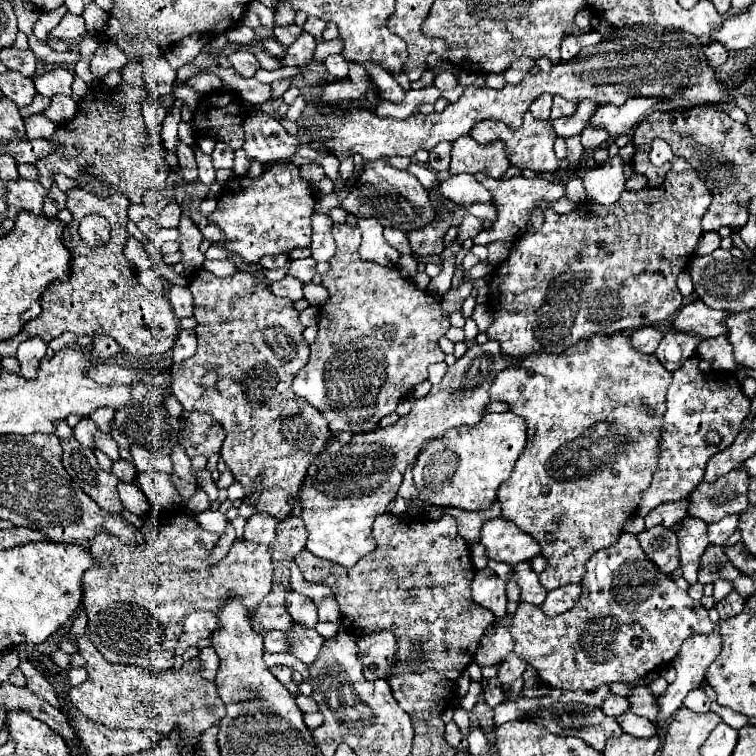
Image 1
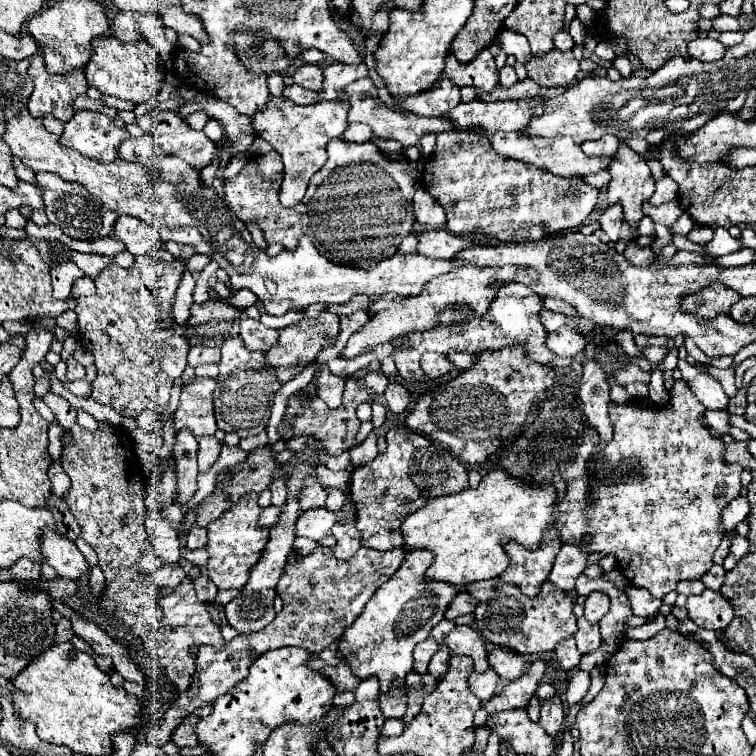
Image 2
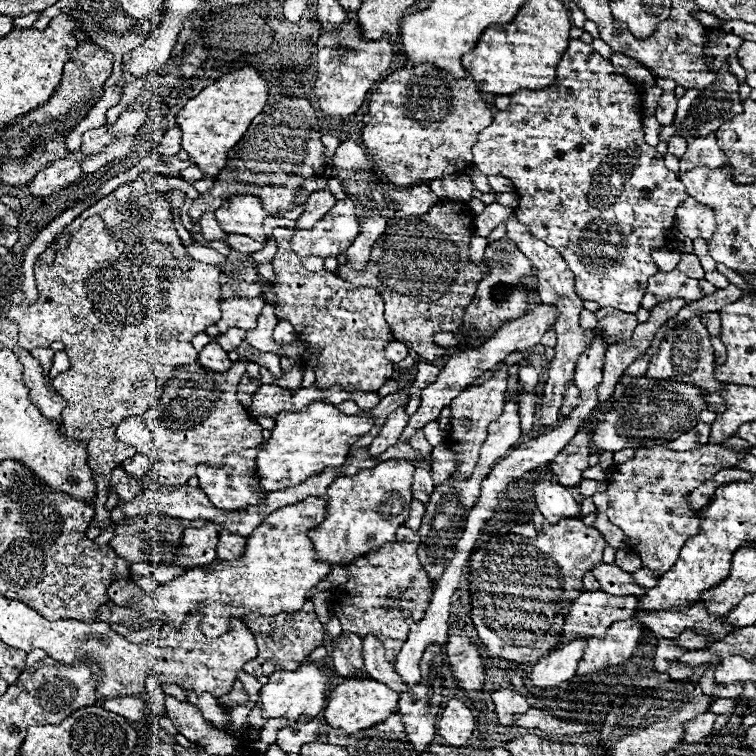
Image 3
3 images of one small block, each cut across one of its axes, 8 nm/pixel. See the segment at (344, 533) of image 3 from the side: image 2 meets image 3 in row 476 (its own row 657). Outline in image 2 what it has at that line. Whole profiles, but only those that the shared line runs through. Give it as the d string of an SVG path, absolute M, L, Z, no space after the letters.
M408 552L394 576L374 592L364 612L340 636L338 656L346 660L354 676L360 680L368 680L372 676L378 678L382 692L404 684L406 674L412 670L412 652L416 644L428 638L430 630L444 618L454 592L460 590L452 584L422 584L422 576L426 574L430 560L432 552Z

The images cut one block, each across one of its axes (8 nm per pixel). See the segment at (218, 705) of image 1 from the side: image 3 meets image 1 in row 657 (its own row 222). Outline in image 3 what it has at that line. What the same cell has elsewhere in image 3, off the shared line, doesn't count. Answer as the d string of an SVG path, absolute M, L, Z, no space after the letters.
M99 216L86 218L82 226L72 232L68 246L62 254L56 254L52 264L36 260L34 276L40 292L38 300L32 306L12 306L8 310L8 318L20 326L18 344L22 348L32 350L46 348L56 340L64 342L64 352L70 358L70 370L52 378L52 388L68 402L62 412L64 434L68 440L84 442L88 450L88 466L92 470L92 478L96 480L96 496L92 500L94 519L104 530L98 538L94 538L98 546L108 546L114 538L110 511L105 508L109 495L108 472L136 454L134 448L116 438L116 428L124 418L146 412L146 408L162 396L162 386L172 378L172 370L176 366L196 362L198 352L192 348L192 338L204 332L208 324L218 322L220 316L220 270L216 266L192 260L190 270L182 272L180 260L174 260L168 246L162 246L160 242L128 246L110 240L110 236L112 234L106 230Z

